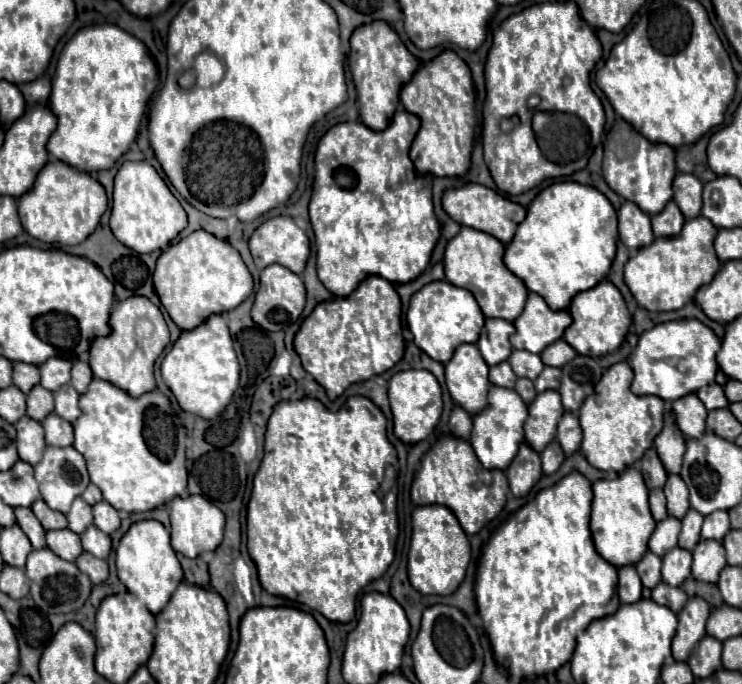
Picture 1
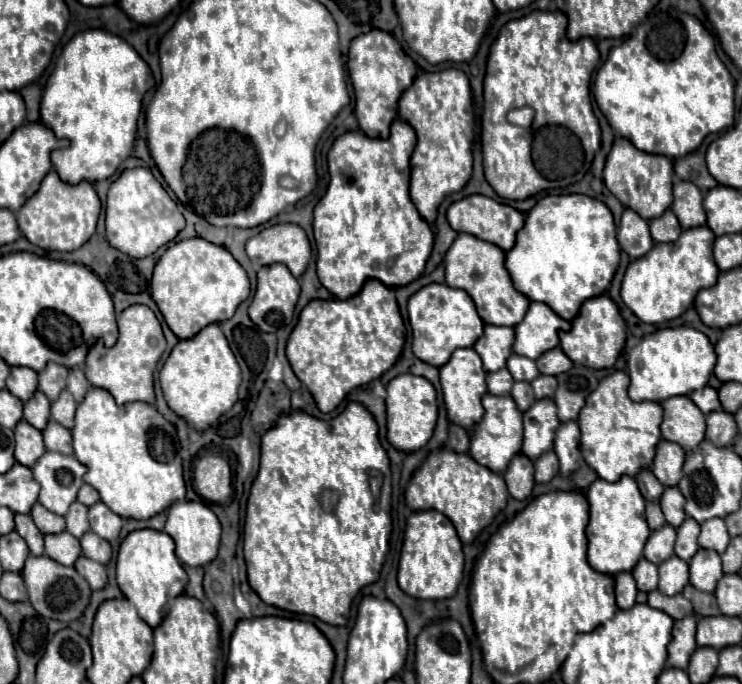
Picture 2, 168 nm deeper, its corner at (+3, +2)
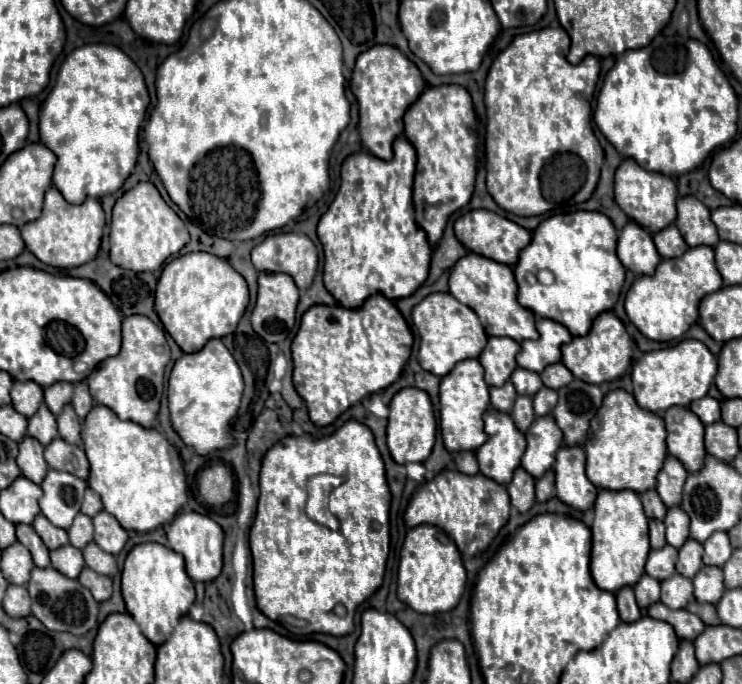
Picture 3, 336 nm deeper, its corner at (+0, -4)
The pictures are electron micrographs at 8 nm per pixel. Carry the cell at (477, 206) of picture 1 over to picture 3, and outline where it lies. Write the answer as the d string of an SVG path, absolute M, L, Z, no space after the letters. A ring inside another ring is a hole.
M470 210L468 214L460 216L454 224L454 232L456 232L456 238L466 246L468 252L480 254L484 258L490 258L494 262L508 264L508 266L516 264L520 250L524 246L528 246L528 242L532 240L532 234L528 230L524 230L516 222L512 222L504 216L498 216L496 212L490 212L490 210Z

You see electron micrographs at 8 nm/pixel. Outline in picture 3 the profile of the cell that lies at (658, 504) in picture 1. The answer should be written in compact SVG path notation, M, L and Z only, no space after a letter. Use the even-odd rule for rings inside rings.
M650 520L650 546L654 550L658 550L664 544L666 544L666 538L664 538L664 522Z

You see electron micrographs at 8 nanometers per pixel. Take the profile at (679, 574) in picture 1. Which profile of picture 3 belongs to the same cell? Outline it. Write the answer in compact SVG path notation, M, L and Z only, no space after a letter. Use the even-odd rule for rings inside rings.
M674 574L662 582L662 602L672 608L680 610L692 600L692 580L684 578L682 574Z

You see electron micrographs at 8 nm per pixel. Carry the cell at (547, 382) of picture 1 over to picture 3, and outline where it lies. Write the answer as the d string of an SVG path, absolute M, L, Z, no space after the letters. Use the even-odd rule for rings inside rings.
M548 388L538 390L536 396L532 398L534 400L534 412L536 412L536 416L540 418L540 416L550 414L554 410L554 406L556 406L556 398L558 398L556 390L548 390Z

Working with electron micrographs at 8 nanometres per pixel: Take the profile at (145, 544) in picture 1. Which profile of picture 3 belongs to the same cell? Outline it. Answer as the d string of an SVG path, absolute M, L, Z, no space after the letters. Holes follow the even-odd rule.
M156 542L138 544L128 554L122 568L122 596L128 614L154 646L160 646L168 638L178 620L188 614L188 608L196 600L194 582L188 578L184 568L184 556Z

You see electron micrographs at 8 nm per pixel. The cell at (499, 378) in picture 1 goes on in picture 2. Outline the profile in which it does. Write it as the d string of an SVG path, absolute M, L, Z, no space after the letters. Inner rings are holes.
M501 368L497 372L489 372L487 374L487 386L489 386L489 392L491 394L509 394L511 392L511 386L513 386L513 376L507 368Z

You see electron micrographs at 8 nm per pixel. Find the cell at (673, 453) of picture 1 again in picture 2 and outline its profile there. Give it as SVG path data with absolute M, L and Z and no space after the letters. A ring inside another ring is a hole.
M661 440L657 444L651 468L653 468L653 474L657 476L657 480L661 480L661 484L675 486L677 480L681 480L681 464L683 462L685 462L685 450L675 442Z

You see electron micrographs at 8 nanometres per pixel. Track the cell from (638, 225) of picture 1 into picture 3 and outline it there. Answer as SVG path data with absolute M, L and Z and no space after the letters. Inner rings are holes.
M628 222L618 238L618 258L624 268L634 272L636 276L654 274L660 264L660 254L652 242L652 236L636 222Z

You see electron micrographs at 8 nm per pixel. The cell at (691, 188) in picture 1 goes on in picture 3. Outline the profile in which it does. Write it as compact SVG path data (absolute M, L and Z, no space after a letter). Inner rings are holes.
M684 196L678 200L678 218L676 228L690 248L694 246L710 246L718 244L716 226L710 220L710 210L696 200L694 196Z

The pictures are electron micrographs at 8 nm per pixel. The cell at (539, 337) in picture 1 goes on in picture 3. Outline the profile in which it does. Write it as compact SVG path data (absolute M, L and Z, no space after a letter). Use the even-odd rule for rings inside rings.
M538 318L536 330L540 336L536 340L524 340L520 344L522 350L520 354L516 354L516 362L520 368L540 374L546 366L560 362L562 358L560 348L562 344L572 340L572 334L564 326L548 318Z

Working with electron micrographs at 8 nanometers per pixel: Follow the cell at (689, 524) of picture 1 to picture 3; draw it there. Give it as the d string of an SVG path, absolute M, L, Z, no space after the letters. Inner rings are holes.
M688 538L688 542L680 548L676 572L686 578L694 578L700 568L702 568L702 544L696 542L694 538Z

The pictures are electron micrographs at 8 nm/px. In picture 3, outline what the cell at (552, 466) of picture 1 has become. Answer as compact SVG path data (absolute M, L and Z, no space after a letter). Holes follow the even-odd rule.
M548 470L542 478L536 480L536 500L546 502L552 498L552 492L554 492L554 474L552 470Z

